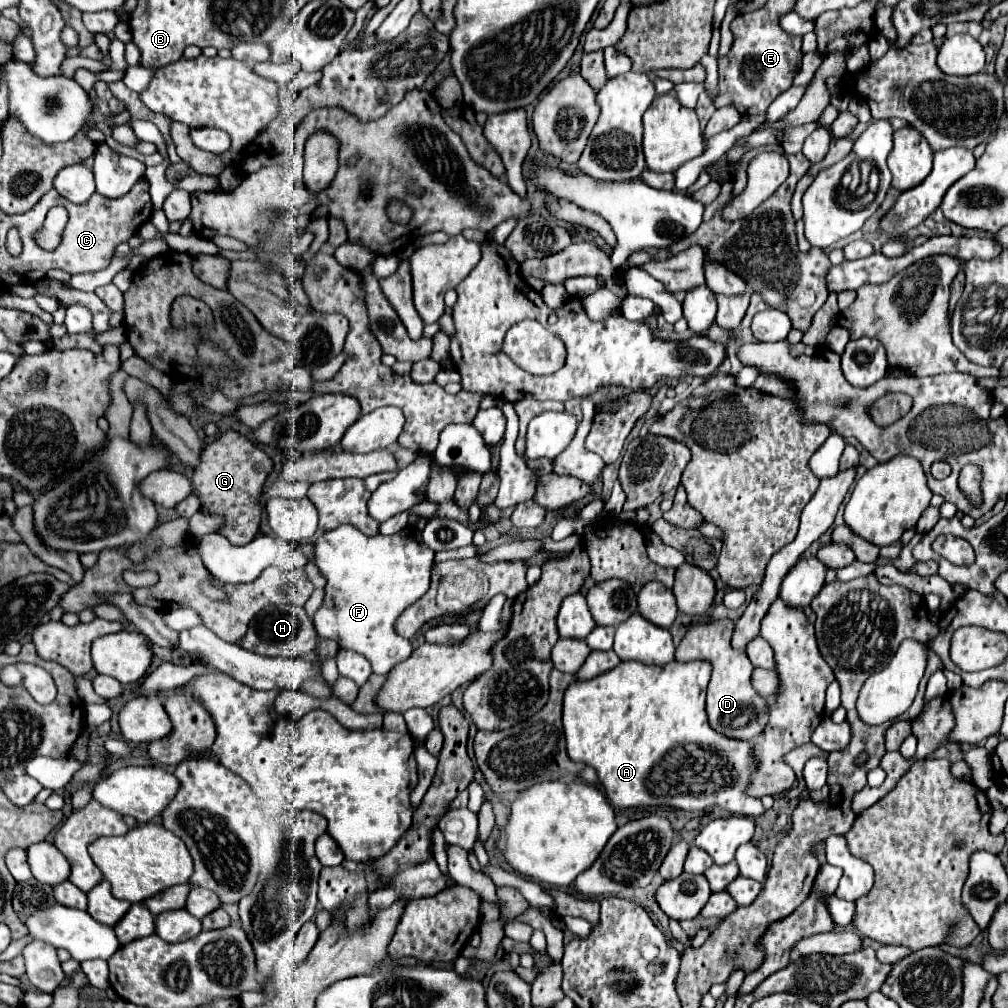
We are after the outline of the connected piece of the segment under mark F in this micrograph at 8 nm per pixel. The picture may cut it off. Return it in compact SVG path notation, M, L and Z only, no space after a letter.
M349 524L321 534L313 542L313 564L319 568L327 584L325 584L323 604L313 616L315 632L319 636L333 636L341 648L363 654L371 662L373 672L387 674L395 664L405 660L413 650L411 642L397 634L395 619L407 606L411 606L415 600L419 600L427 592L433 556L435 552L427 544L423 544L421 534L419 530L415 530L415 526L413 528L407 526L393 536L383 536L383 534L365 536L361 530Z

